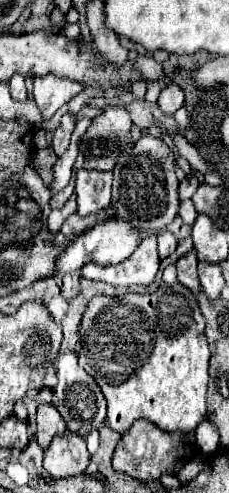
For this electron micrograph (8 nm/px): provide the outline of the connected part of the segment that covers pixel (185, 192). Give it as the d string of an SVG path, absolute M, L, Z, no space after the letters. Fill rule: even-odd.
M192 177L192 179L184 179L182 183L180 183L180 201L186 201L186 199L192 199L192 195L194 195L194 191L196 191L196 187L200 185L200 179L198 177Z

